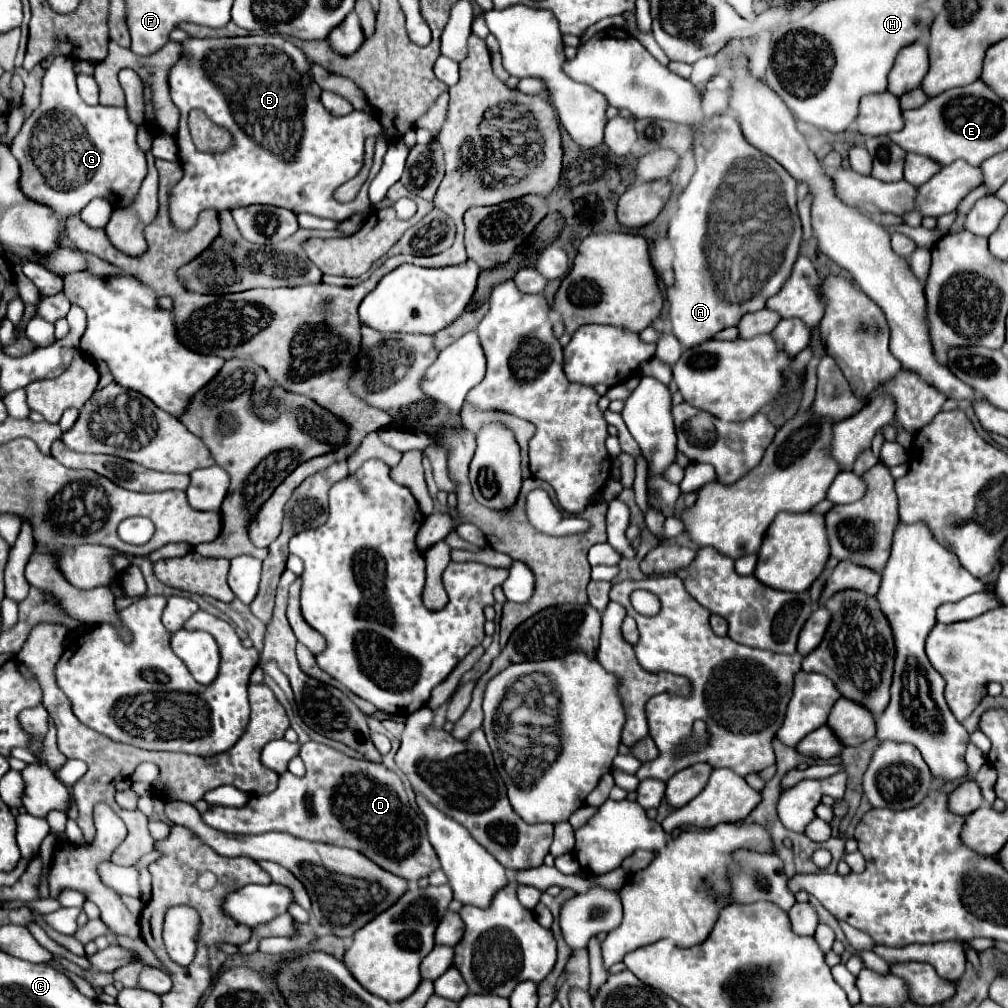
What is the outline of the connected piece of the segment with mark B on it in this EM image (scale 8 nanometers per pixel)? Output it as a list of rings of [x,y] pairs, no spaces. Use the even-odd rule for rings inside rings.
[[[252,34],[252,36],[244,36],[244,38],[188,38],[182,42],[184,44],[184,56],[180,58],[180,62],[170,70],[170,76],[168,76],[168,82],[170,82],[170,94],[172,94],[172,100],[174,104],[178,106],[180,110],[180,128],[178,128],[178,134],[176,134],[176,142],[178,142],[178,148],[180,148],[180,164],[184,168],[184,178],[168,192],[168,202],[170,202],[170,222],[176,230],[180,232],[186,232],[190,230],[194,224],[196,224],[196,218],[202,210],[206,208],[216,208],[218,212],[220,210],[232,210],[232,208],[238,208],[238,206],[250,206],[250,204],[272,204],[272,206],[280,206],[280,208],[288,208],[288,210],[294,210],[296,214],[300,212],[308,212],[308,214],[314,214],[314,216],[320,216],[320,218],[332,218],[332,220],[348,220],[350,216],[354,214],[364,214],[370,210],[370,200],[368,200],[368,186],[370,182],[366,182],[362,186],[362,192],[352,200],[352,202],[346,202],[346,204],[340,204],[334,200],[334,190],[348,182],[350,178],[354,178],[360,168],[362,168],[362,156],[364,156],[364,140],[368,136],[380,136],[382,132],[382,126],[378,122],[376,116],[368,114],[368,112],[352,112],[350,118],[338,118],[338,116],[332,116],[328,114],[328,110],[324,110],[322,102],[320,102],[320,86],[318,86],[318,92],[316,92],[316,84],[312,82],[312,74],[310,74],[310,66],[312,62],[308,62],[308,58],[304,58],[304,52],[300,48],[296,48],[290,40],[284,40],[280,36],[258,36],[258,34]],[[192,108],[200,108],[206,112],[206,116],[216,124],[216,126],[222,126],[226,128],[232,138],[234,138],[234,144],[226,150],[226,152],[220,152],[220,154],[206,154],[206,152],[198,152],[194,148],[194,142],[188,134],[188,126],[186,126],[186,120],[188,120],[188,112]]]

